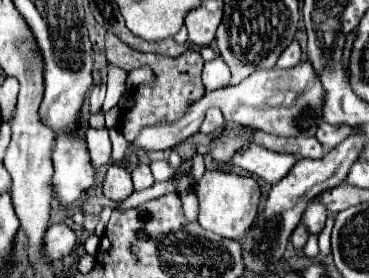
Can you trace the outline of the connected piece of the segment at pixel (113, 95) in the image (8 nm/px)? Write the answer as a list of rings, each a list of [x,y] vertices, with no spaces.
[[[117,65],[107,67],[107,97],[103,103],[103,111],[109,111],[119,105],[119,99],[127,93],[127,71]]]

